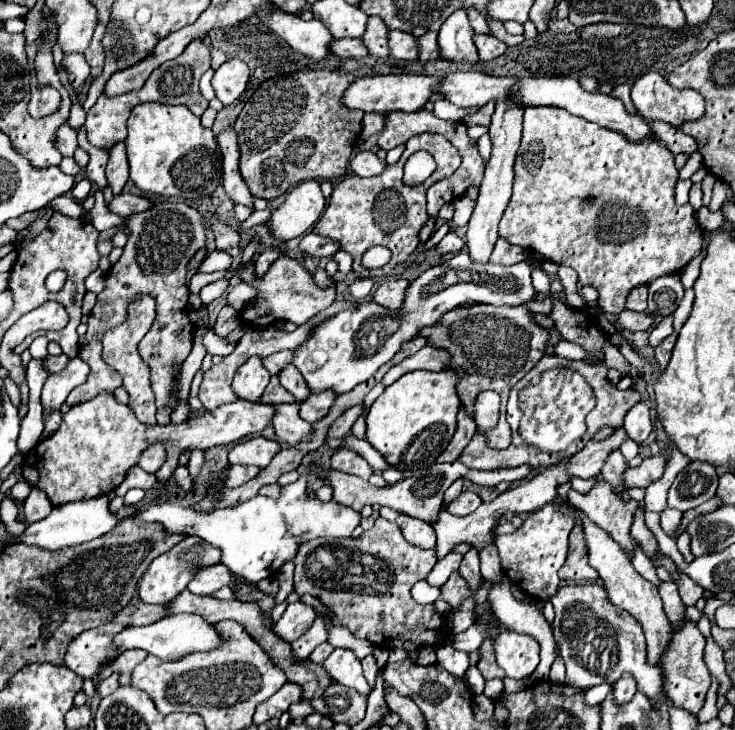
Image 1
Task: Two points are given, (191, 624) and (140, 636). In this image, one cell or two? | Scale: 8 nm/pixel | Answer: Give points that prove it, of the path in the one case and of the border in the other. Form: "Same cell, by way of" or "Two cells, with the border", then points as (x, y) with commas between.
Same cell, by way of (166, 630)

